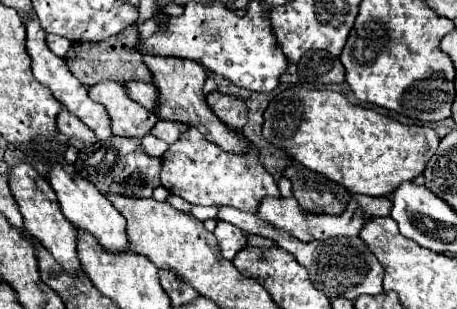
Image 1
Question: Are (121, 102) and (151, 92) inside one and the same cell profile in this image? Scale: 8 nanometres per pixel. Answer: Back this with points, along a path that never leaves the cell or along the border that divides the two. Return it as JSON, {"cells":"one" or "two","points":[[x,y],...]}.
{"cells":"two","points":[[124,84],[127,87],[127,91],[129,91],[130,98],[142,104],[146,110],[155,112]]}

